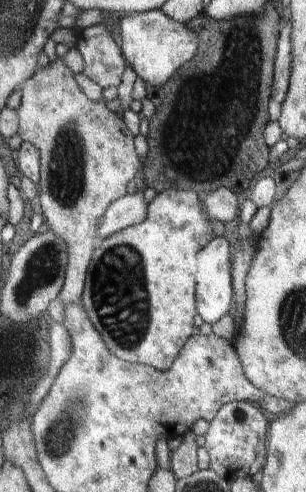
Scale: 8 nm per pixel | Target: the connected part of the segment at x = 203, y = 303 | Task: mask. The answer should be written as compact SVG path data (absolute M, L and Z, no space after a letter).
M212 237L210 242L201 248L195 256L197 270L195 277L195 312L206 324L218 322L230 308L232 287L230 278L230 246L224 237Z

